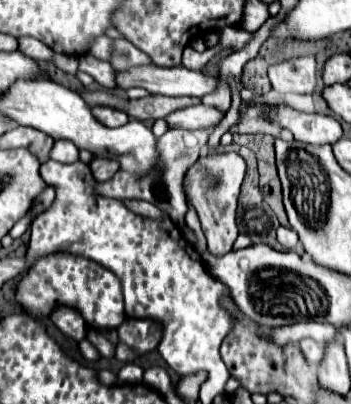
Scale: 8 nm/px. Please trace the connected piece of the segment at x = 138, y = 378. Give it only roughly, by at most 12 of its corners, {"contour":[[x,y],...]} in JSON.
{"contour":[[127,363],[119,371],[119,383],[141,383],[144,370]]}

